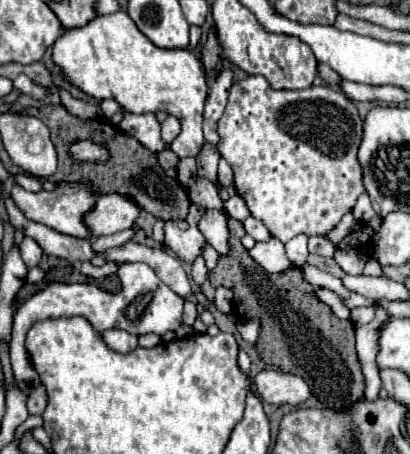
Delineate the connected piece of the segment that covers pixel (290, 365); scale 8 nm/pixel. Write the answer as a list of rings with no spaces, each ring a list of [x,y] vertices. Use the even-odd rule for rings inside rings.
[[[227,215],[227,225],[229,225],[229,253],[221,255],[217,259],[217,267],[211,271],[209,281],[213,287],[225,285],[233,291],[233,311],[237,313],[239,319],[257,319],[261,323],[261,331],[259,331],[259,341],[255,343],[255,349],[259,353],[259,357],[267,363],[273,365],[285,373],[295,373],[301,375],[313,395],[317,399],[321,399],[327,407],[335,407],[335,409],[347,409],[351,407],[355,401],[359,401],[363,397],[363,373],[361,373],[361,365],[357,361],[357,353],[355,353],[355,329],[349,321],[343,321],[339,317],[333,315],[333,311],[321,303],[315,295],[313,295],[313,285],[305,283],[303,273],[299,269],[289,269],[283,273],[265,273],[265,269],[261,265],[255,263],[255,259],[251,259],[251,255],[247,253],[247,249],[241,245],[241,237],[245,235],[243,223],[241,221],[233,221],[233,217]]]

